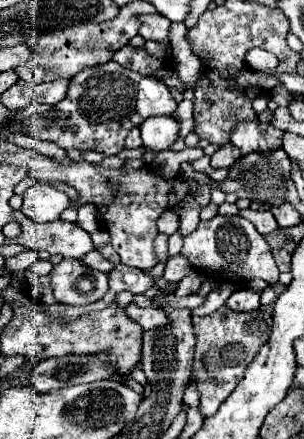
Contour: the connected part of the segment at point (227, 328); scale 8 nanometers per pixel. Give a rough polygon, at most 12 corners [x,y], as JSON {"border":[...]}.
{"border":[[271,313],[193,317],[203,417],[269,339]]}

